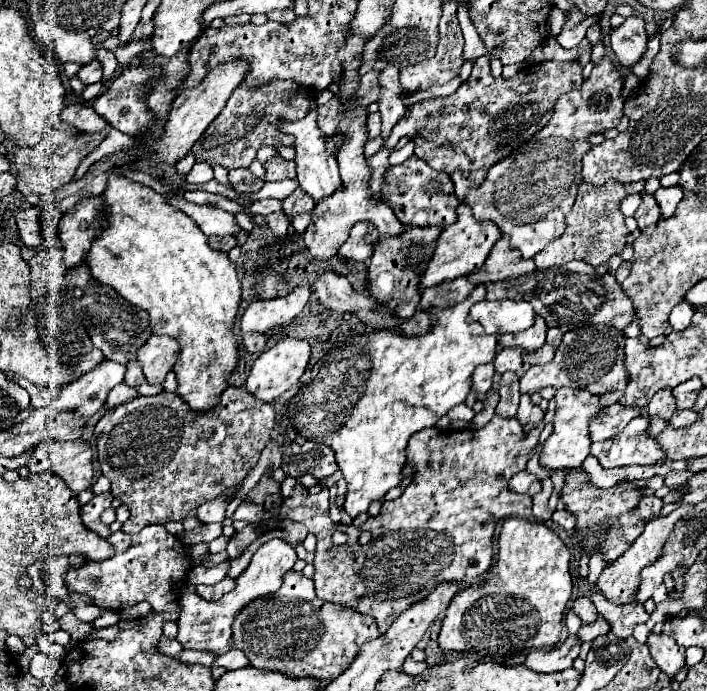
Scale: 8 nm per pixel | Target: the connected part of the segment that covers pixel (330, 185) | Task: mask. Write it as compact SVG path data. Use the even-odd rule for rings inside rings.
M309 112L303 120L295 122L279 122L279 130L285 134L291 134L295 138L295 164L297 164L297 180L301 188L313 196L315 202L319 198L325 198L327 194L335 192L339 188L339 166L337 166L337 156L327 152L327 136L319 130L317 126L317 112Z

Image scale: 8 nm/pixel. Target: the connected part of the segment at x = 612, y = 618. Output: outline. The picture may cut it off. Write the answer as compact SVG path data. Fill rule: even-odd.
M595 584L589 586L591 590L591 602L597 606L599 614L609 622L611 630L615 632L617 638L629 638L633 634L633 628L637 624L643 624L648 621L649 612L643 608L643 604L625 604L625 606L617 606L609 600L603 600L601 594L597 594Z

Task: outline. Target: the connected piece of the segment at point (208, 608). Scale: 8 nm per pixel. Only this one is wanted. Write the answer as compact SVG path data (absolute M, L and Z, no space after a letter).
M273 538L269 542L265 542L251 558L251 564L247 566L247 570L235 580L235 588L225 594L219 602L203 602L203 598L199 598L195 594L195 586L187 584L181 592L181 620L177 622L179 626L179 636L177 640L181 642L183 648L193 648L193 650L207 650L213 652L217 656L225 654L231 650L233 640L233 620L235 616L255 598L273 594L281 588L283 584L283 576L293 568L293 564L297 562L297 554L291 546L287 546L283 540Z

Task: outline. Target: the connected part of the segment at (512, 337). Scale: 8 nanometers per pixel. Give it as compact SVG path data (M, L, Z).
M535 314L535 324L523 332L515 332L515 334L503 334L499 336L499 346L501 348L509 348L509 346L521 346L525 352L537 350L539 346L545 344L545 320Z

